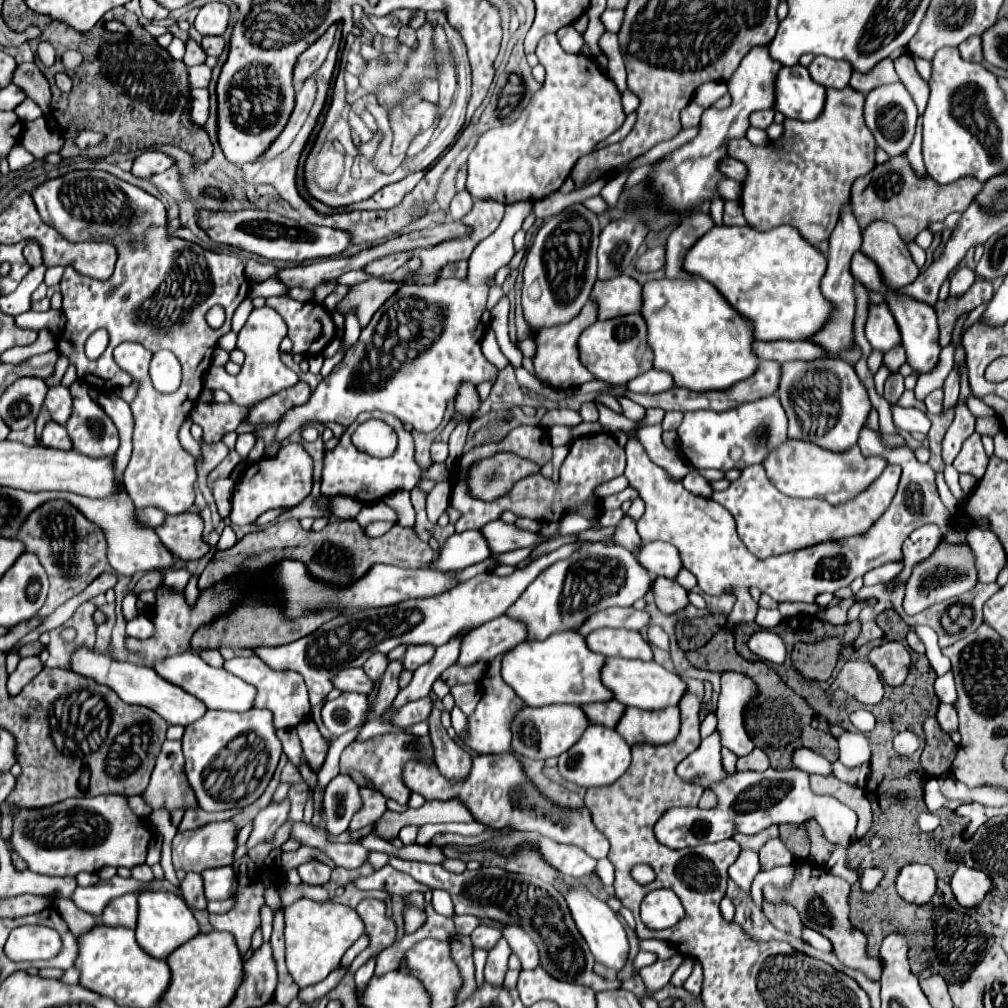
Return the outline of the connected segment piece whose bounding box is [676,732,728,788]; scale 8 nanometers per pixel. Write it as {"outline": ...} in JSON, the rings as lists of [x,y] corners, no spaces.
{"outline":[[[716,732],[710,734],[706,740],[702,740],[698,750],[694,750],[678,764],[676,774],[686,782],[700,784],[702,788],[708,788],[712,782],[726,778],[728,774],[722,770],[720,764],[720,748],[722,746],[720,738],[716,738]]]}

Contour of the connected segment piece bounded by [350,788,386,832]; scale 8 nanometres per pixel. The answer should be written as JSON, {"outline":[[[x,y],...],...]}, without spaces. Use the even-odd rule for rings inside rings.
{"outline":[[[362,788],[362,800],[364,800],[362,810],[350,822],[350,830],[352,832],[356,832],[356,830],[360,830],[360,828],[364,828],[364,826],[368,826],[372,822],[376,822],[386,812],[386,796],[380,794],[380,792]]]}

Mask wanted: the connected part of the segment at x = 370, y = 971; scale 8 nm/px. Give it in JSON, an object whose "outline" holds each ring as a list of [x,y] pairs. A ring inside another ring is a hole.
{"outline":[[[376,958],[370,959],[365,965],[360,967],[354,974],[354,980],[356,983],[357,992],[360,995],[370,978],[374,975],[376,966]]]}

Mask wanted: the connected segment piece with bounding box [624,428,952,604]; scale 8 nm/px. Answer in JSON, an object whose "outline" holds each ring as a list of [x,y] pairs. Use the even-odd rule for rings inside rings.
{"outline":[[[864,428],[860,432],[860,450],[864,456],[880,454],[890,464],[902,466],[898,492],[888,510],[862,534],[834,542],[820,542],[802,550],[760,560],[754,554],[750,554],[736,536],[734,518],[732,514],[728,514],[728,510],[724,510],[724,506],[702,496],[690,494],[682,486],[682,482],[672,482],[668,474],[664,474],[664,470],[658,470],[658,466],[650,462],[648,454],[644,452],[644,446],[632,434],[626,444],[624,476],[628,478],[628,486],[634,488],[638,492],[638,498],[642,498],[646,504],[642,518],[636,522],[636,530],[642,542],[664,540],[676,546],[680,550],[682,566],[696,576],[698,586],[704,594],[724,594],[724,590],[734,588],[734,594],[746,600],[750,598],[748,588],[756,586],[774,602],[812,604],[816,594],[836,592],[838,588],[850,586],[854,578],[864,576],[868,570],[878,568],[890,560],[900,560],[902,542],[918,526],[936,522],[942,532],[952,532],[952,514],[946,510],[938,496],[934,484],[934,470],[928,464],[920,464],[910,448],[886,448],[880,438],[880,432]]]}

